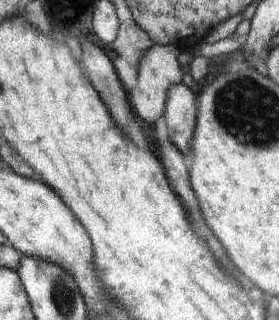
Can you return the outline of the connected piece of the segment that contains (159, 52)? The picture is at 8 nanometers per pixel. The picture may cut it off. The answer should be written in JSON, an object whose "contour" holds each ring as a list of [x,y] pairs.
{"contour":[[[154,43],[152,50],[142,56],[137,70],[138,86],[127,91],[128,101],[137,119],[140,118],[142,121],[154,125],[159,118],[164,116],[168,88],[176,86],[176,84],[183,84],[184,73],[178,63],[180,54],[182,54],[182,49],[178,48],[178,46],[164,46]]]}

